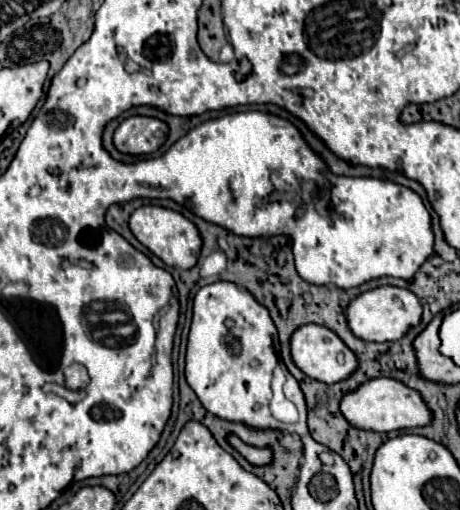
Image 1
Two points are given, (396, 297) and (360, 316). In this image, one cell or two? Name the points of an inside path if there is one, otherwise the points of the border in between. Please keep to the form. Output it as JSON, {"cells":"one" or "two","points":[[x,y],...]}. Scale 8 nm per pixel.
{"cells":"one","points":[[382,310]]}

